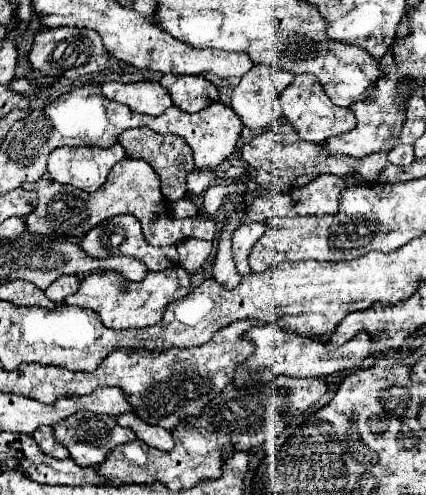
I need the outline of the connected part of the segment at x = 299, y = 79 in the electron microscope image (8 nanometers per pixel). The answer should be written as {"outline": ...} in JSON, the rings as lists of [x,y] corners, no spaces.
{"outline":[[[297,75],[295,81],[279,97],[279,105],[281,105],[281,115],[295,127],[295,131],[303,141],[323,143],[327,137],[343,135],[355,127],[355,115],[351,113],[351,109],[335,107],[329,101],[329,97],[323,93],[319,81],[315,81],[315,77],[311,75]]]}

